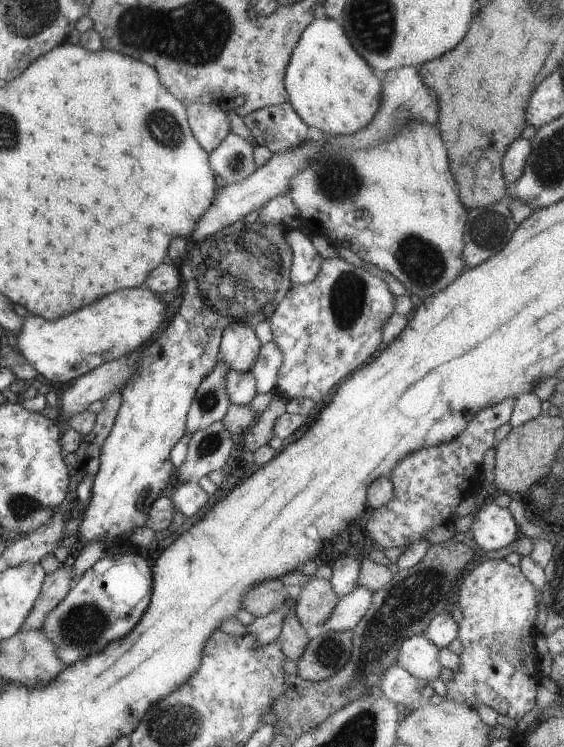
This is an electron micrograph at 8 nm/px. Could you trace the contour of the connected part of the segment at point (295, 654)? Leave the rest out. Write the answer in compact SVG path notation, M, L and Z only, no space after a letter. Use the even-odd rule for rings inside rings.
M289 612L285 616L285 620L281 624L281 632L276 640L283 656L292 662L297 662L297 658L303 654L309 639L294 612Z

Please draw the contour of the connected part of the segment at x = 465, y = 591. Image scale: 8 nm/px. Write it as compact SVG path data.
M507 558L479 560L473 570L460 578L453 606L461 612L457 638L461 642L459 666L451 672L453 680L444 682L446 700L467 707L488 707L497 715L505 715L518 720L535 708L536 690L543 678L538 670L537 653L534 642L537 632L534 620L537 614L535 588L520 572L518 565L511 564Z

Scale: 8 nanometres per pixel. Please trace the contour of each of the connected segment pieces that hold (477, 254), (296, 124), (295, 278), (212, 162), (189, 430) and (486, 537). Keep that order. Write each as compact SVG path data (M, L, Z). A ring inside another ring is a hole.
M504 201L481 209L469 209L463 231L463 259L467 265L487 260L509 242L516 224Z
M287 101L252 111L242 118L242 124L255 145L267 148L272 154L297 147L307 140L308 127Z
M289 227L283 234L283 240L289 244L292 250L289 286L311 282L317 276L317 272L321 270L323 258L311 245L310 238L303 235L297 227Z
M230 132L211 153L208 162L216 176L225 179L226 184L244 180L256 168L252 161L254 145Z
M221 354L217 356L215 366L205 378L201 378L187 411L187 424L184 434L193 434L197 430L203 430L205 426L213 424L223 418L229 408L229 398L225 392L225 376L230 369L221 360Z
M484 498L469 530L477 548L488 551L511 544L517 538L519 527L507 508L494 505Z

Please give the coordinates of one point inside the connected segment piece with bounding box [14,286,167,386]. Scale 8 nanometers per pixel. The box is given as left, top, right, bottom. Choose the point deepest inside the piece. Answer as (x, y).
(59, 350)

